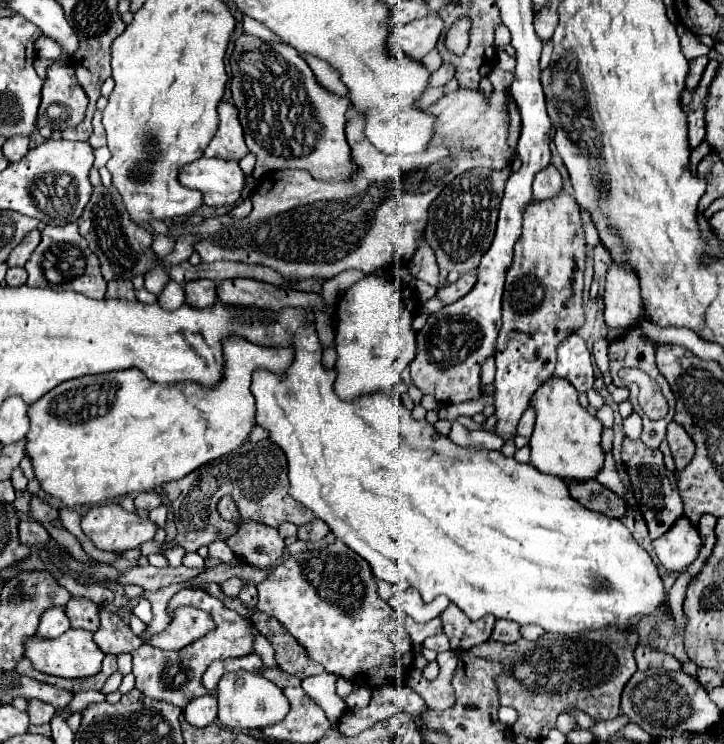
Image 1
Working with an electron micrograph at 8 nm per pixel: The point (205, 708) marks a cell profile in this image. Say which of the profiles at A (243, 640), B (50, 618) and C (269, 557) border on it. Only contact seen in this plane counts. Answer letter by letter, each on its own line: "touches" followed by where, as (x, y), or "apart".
A: touches (191, 700)
B: apart
C: apart

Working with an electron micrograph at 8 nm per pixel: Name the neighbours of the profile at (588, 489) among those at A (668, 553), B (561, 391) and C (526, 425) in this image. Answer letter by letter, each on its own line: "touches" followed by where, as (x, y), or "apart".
A: apart
B: touches (580, 479)
C: apart

